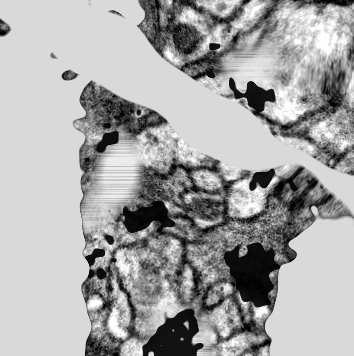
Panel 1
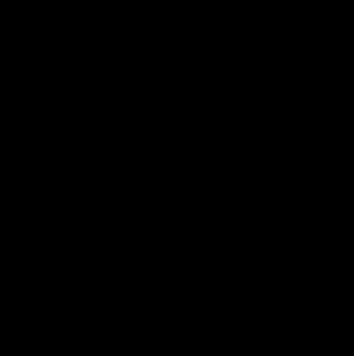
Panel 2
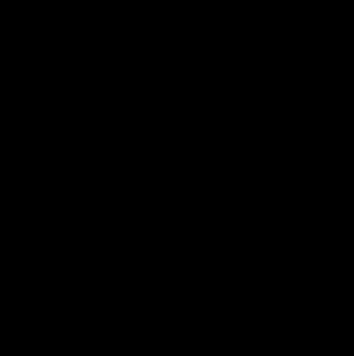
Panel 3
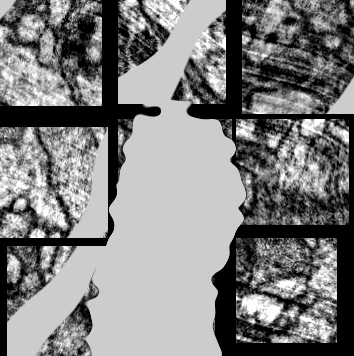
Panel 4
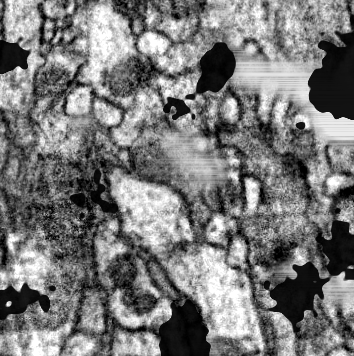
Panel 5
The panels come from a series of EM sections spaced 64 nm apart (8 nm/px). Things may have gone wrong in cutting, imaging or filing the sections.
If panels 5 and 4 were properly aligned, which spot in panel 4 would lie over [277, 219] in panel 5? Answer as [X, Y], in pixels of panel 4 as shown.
[77, 4]

